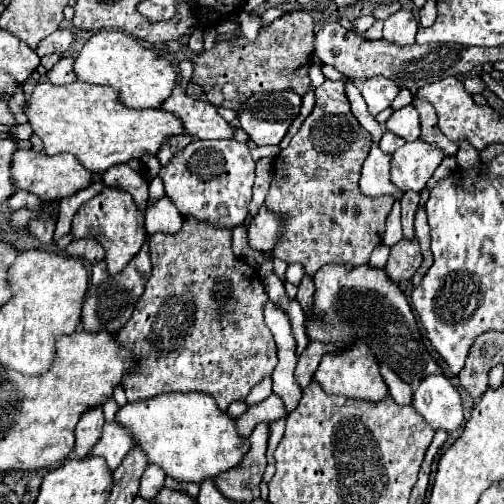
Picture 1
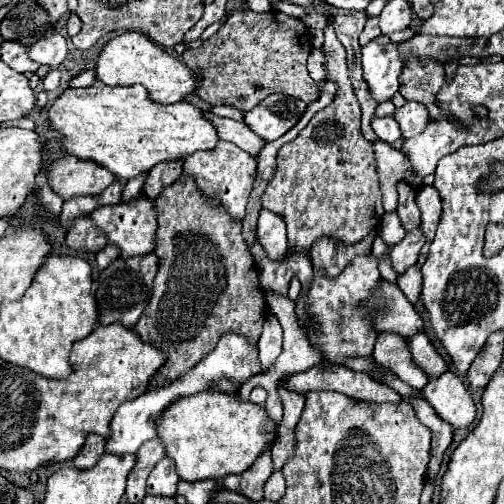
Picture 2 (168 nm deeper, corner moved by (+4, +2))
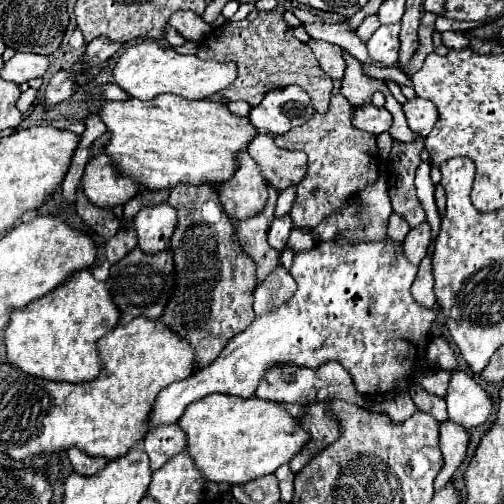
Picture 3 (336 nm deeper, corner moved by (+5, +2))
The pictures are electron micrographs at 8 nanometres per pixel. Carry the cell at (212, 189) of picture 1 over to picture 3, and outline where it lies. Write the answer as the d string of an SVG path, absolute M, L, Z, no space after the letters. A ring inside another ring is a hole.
M242 152L240 170L234 174L234 180L216 186L216 190L232 220L246 220L260 214L268 200L266 178L248 152Z

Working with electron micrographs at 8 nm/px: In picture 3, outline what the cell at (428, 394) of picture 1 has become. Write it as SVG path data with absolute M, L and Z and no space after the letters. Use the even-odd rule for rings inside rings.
M454 372L446 404L450 420L466 430L484 424L492 414L490 394L472 378L470 372Z

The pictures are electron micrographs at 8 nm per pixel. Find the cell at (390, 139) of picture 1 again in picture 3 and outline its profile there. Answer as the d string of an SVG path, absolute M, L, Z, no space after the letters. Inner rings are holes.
M368 102L368 104L362 104L362 106L354 108L352 126L378 136L378 134L390 130L392 116L390 116L390 112L386 108L376 108L372 102Z

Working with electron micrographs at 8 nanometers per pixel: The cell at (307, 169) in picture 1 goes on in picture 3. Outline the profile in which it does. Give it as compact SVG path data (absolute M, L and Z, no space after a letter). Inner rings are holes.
M336 94L332 96L326 114L316 114L308 124L296 126L274 138L280 148L302 150L308 154L308 172L302 184L298 184L298 198L290 212L296 228L316 228L334 208L346 204L354 192L362 190L378 176L376 136L350 128L350 112L350 102L342 94Z

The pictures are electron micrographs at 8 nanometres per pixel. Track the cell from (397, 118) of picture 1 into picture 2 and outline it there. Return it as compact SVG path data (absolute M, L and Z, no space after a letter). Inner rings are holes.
M407 102L405 106L401 106L399 110L395 110L393 118L397 120L403 138L413 138L419 132L425 130L425 126L429 124L429 116L427 110L423 108L423 104L419 102Z

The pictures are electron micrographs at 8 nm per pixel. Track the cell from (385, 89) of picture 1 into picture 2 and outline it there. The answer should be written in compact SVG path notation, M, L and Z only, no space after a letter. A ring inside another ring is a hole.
M369 42L367 46L361 48L361 56L363 56L363 78L369 84L369 92L373 96L373 100L377 104L387 102L393 98L393 94L399 90L399 76L403 70L403 62L399 60L399 52L395 44L377 44L377 42Z

